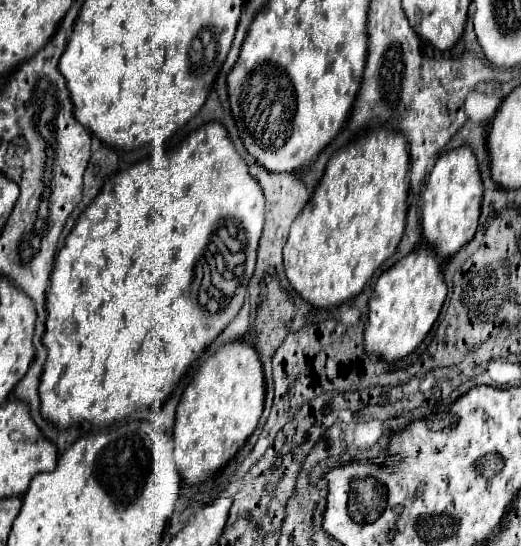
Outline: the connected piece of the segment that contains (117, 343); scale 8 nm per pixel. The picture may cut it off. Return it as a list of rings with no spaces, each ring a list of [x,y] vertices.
[[[208,123],[208,125],[192,131],[176,148],[166,151],[170,153],[136,163],[128,171],[120,171],[120,173],[112,175],[104,183],[100,195],[80,215],[76,227],[66,237],[66,243],[62,245],[62,249],[56,255],[54,273],[50,275],[50,287],[46,289],[48,291],[48,299],[46,299],[48,301],[48,321],[46,321],[46,333],[42,337],[42,343],[48,351],[48,357],[46,357],[42,379],[40,379],[40,401],[42,401],[40,409],[42,409],[42,417],[46,421],[54,423],[58,429],[70,429],[80,423],[90,423],[94,427],[106,427],[106,425],[112,425],[112,423],[124,419],[126,415],[130,415],[132,411],[136,411],[140,407],[151,406],[155,409],[162,409],[175,386],[188,375],[192,363],[220,335],[220,331],[236,317],[236,313],[242,305],[244,295],[242,295],[242,291],[238,291],[238,295],[232,297],[232,301],[226,305],[226,309],[222,309],[214,315],[208,313],[198,301],[194,301],[190,297],[192,277],[194,277],[192,269],[196,267],[196,257],[202,257],[204,249],[212,247],[212,251],[218,251],[220,255],[224,255],[224,261],[240,261],[244,265],[240,289],[246,287],[246,281],[252,277],[252,271],[256,265],[258,239],[260,239],[260,233],[264,227],[264,193],[260,193],[260,185],[256,185],[256,179],[248,173],[244,159],[234,149],[222,123]]]

